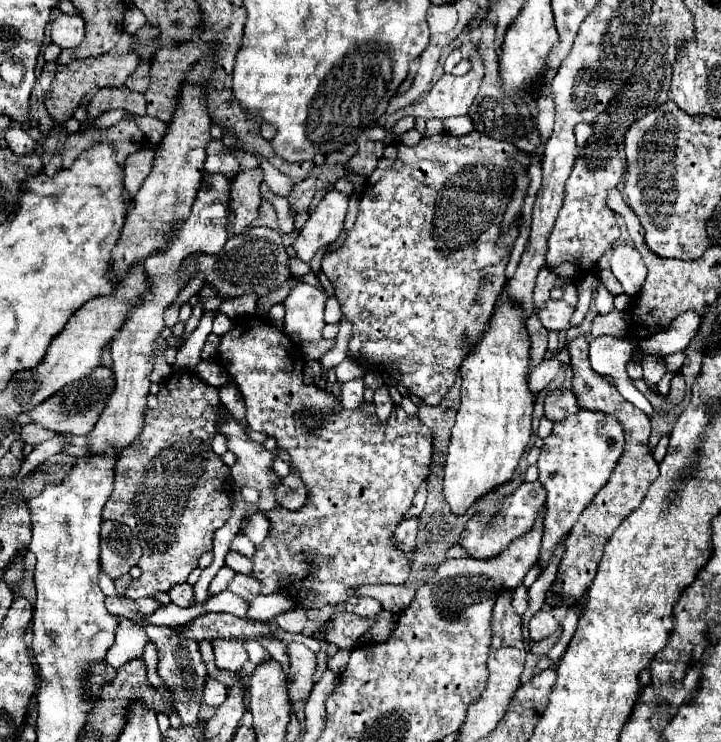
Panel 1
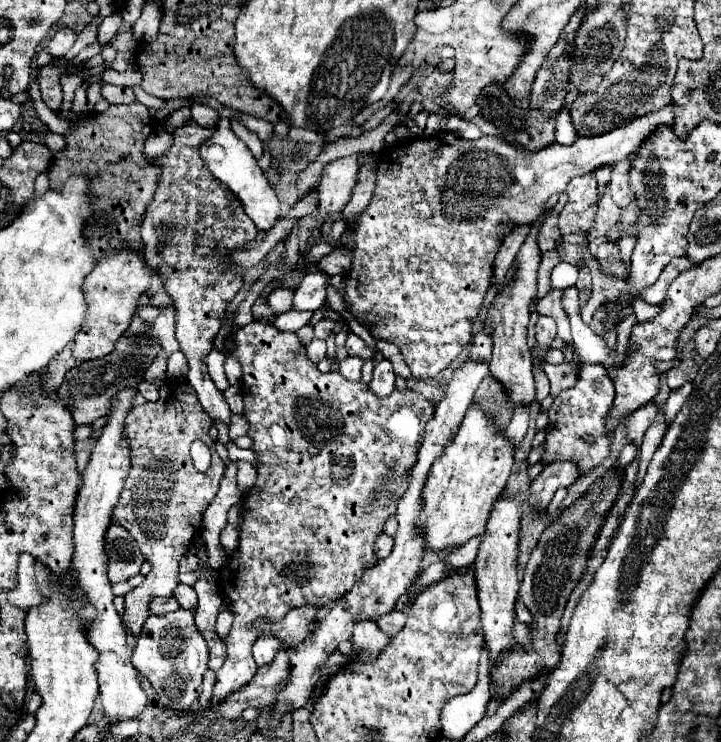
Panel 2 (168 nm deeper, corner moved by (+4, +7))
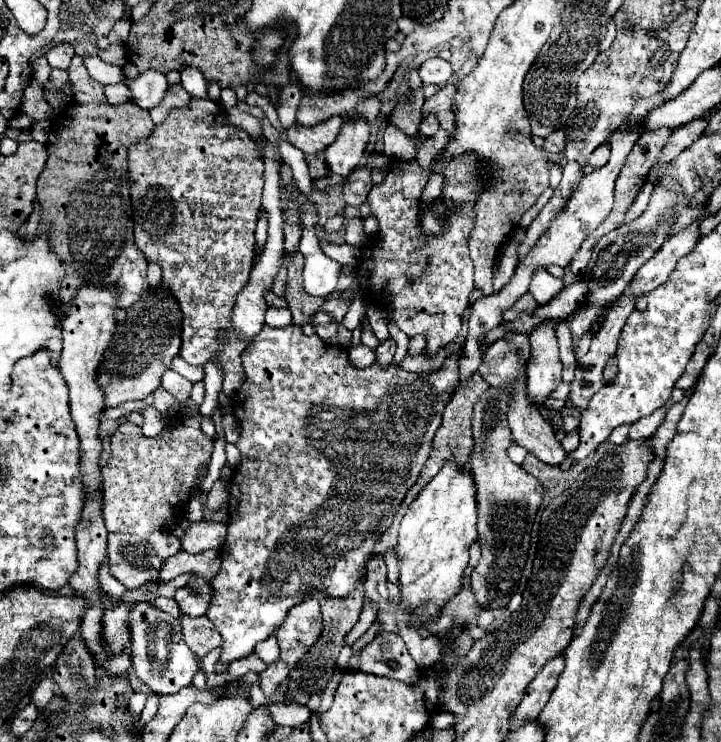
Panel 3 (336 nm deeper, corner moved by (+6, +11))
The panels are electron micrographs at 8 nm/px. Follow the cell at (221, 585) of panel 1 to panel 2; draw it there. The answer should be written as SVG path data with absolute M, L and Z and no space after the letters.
M178 608L162 616L150 616L138 636L132 664L158 690L170 710L190 710L202 692L202 674L208 668L208 646L194 622L196 610Z

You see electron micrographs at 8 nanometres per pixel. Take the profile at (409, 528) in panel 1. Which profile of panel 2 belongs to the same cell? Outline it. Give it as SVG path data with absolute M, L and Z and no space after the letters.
M380 534L376 544L374 544L374 552L376 552L378 560L386 558L392 552L392 548L394 548L394 538L390 538L388 534Z

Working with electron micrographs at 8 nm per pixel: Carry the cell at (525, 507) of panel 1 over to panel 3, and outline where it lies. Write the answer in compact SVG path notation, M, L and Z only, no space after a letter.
M577 429L566 433L564 440L562 440L561 445L566 450L567 453L570 453L577 449L580 443L579 431Z

